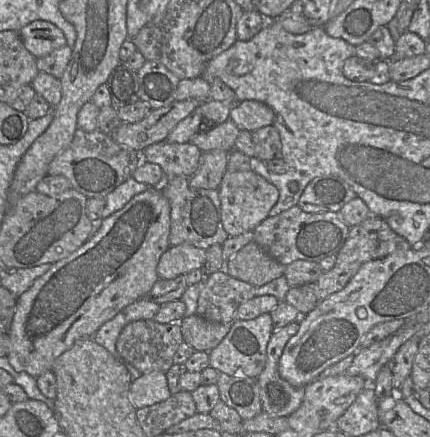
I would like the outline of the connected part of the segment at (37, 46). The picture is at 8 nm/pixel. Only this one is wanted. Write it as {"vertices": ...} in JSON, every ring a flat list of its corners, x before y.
{"vertices":[[33,21,18,32,23,45,36,59,66,45,63,32,48,21]]}

